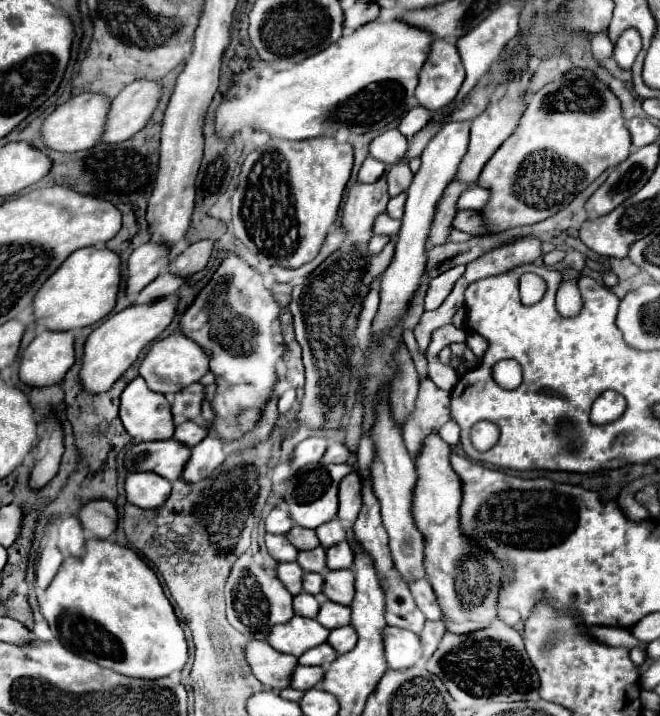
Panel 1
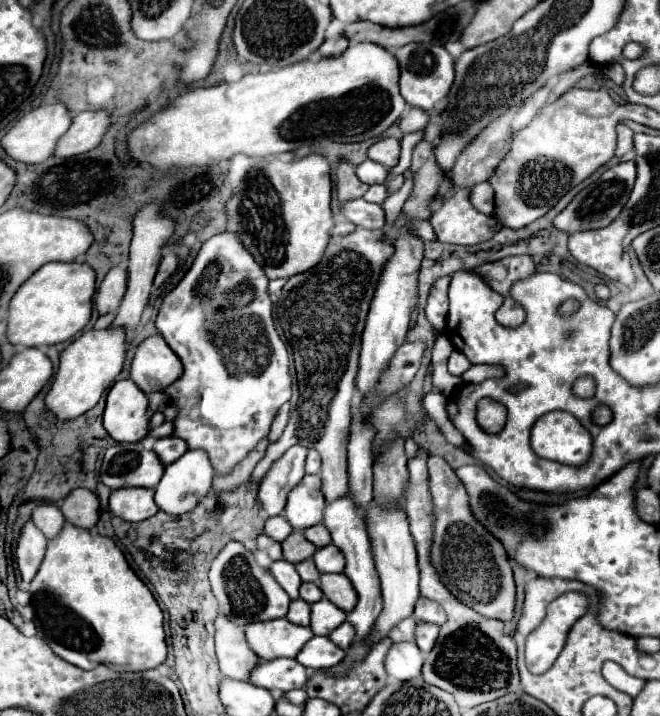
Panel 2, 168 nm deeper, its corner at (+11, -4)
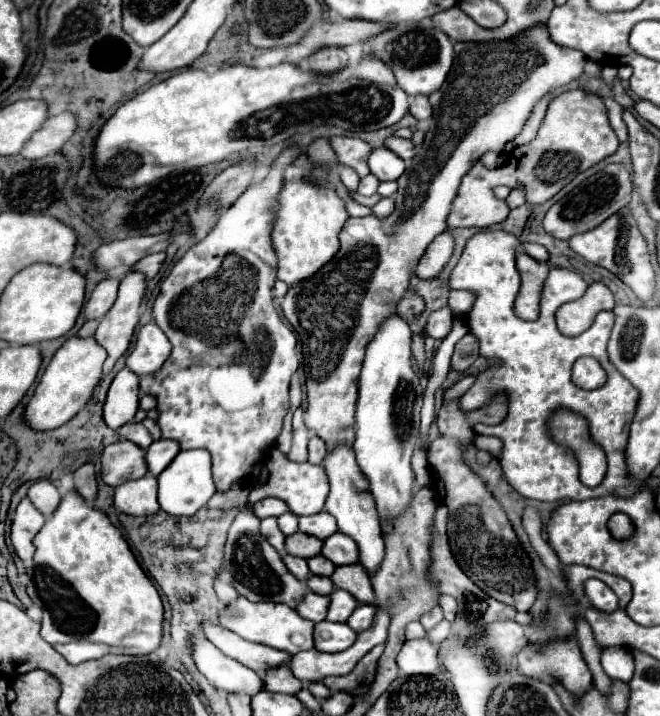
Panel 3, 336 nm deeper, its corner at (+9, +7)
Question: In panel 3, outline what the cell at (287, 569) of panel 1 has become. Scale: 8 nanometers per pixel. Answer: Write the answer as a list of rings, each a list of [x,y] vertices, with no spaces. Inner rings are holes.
[[[284,555],[282,559],[284,559],[286,567],[288,567],[300,581],[306,581],[306,579],[310,577],[310,569],[308,569],[306,559],[302,559],[302,557],[294,557],[294,555]]]

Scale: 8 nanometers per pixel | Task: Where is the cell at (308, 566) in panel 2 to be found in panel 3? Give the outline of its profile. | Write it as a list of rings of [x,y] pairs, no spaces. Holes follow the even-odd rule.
[[[318,555],[318,557],[310,557],[308,559],[308,567],[310,567],[310,571],[314,573],[314,575],[326,575],[326,577],[330,577],[332,573],[334,573],[334,563],[330,561],[330,559],[326,559],[324,555]]]

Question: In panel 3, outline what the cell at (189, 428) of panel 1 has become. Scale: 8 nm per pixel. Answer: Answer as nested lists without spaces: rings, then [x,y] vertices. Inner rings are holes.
[[[160,439],[160,441],[154,441],[150,445],[150,449],[146,451],[146,465],[148,465],[148,473],[158,477],[170,463],[172,459],[178,455],[178,443],[176,441],[166,441],[166,439]]]

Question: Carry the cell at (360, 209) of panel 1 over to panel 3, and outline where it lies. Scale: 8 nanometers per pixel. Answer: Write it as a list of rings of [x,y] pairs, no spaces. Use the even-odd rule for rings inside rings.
[[[332,137],[330,143],[338,155],[340,165],[348,165],[348,167],[356,169],[356,173],[360,177],[366,177],[370,173],[366,161],[368,161],[372,147],[366,141],[362,141],[358,137]]]

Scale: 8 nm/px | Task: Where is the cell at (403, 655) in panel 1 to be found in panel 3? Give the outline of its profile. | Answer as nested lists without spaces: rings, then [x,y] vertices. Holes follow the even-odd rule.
[[[428,639],[406,641],[396,657],[400,673],[404,675],[432,675],[440,671],[438,649]]]

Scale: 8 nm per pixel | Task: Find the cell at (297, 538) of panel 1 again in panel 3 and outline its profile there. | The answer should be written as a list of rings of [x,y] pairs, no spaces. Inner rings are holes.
[[[300,531],[294,533],[294,535],[290,535],[290,537],[286,539],[286,551],[288,551],[290,555],[304,557],[304,559],[320,555],[322,545],[324,545],[324,543],[322,543],[318,537],[310,537],[310,535],[300,533]]]

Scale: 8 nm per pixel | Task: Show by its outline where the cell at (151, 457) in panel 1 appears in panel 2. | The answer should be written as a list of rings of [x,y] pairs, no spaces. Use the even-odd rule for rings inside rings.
[[[116,444],[106,450],[100,480],[116,490],[126,486],[154,488],[162,474],[164,464],[154,450],[144,450],[142,444]]]

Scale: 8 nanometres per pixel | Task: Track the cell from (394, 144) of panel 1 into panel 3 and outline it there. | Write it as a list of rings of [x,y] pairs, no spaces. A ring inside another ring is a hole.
[[[388,137],[386,147],[390,147],[398,157],[410,159],[414,157],[414,143],[410,139],[400,139],[400,137]]]

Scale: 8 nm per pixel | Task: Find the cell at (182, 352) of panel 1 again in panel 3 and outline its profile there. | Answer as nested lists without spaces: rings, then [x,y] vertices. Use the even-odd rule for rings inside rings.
[[[150,321],[138,331],[134,349],[126,357],[126,367],[142,377],[146,373],[158,371],[162,363],[168,359],[168,355],[170,341],[162,333],[162,329],[154,321]]]

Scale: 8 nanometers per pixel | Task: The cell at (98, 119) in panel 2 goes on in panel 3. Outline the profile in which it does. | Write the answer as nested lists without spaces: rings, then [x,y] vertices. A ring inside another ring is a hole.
[[[72,113],[48,117],[42,123],[42,127],[26,141],[26,145],[20,151],[20,157],[34,161],[34,159],[42,159],[44,155],[60,151],[60,147],[68,141],[68,137],[74,135],[74,125],[76,125],[76,117]]]

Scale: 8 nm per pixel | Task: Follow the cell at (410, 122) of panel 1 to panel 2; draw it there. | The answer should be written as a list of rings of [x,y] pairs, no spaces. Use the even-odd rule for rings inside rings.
[[[410,108],[398,122],[398,128],[406,134],[406,132],[416,132],[416,130],[424,130],[428,126],[428,112],[420,110],[420,108]]]

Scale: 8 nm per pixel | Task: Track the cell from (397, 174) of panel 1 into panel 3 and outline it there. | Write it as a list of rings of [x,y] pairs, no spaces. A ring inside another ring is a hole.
[[[370,173],[368,177],[360,179],[360,185],[358,185],[358,193],[360,193],[360,195],[366,195],[366,197],[370,197],[370,195],[374,195],[374,193],[376,193],[378,185],[380,185],[378,177],[374,177],[374,175]]]

